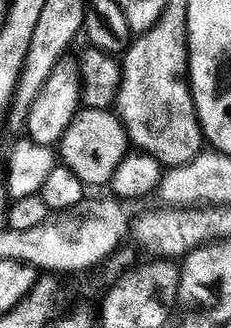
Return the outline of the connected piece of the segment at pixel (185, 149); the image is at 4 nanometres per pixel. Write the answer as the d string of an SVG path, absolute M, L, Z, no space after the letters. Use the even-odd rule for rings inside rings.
M121 63L121 85L116 94L116 116L126 129L126 136L141 152L149 153L164 167L182 166L197 158L204 149L202 125L198 122L198 112L194 97L190 93L188 69L182 65L127 65Z

